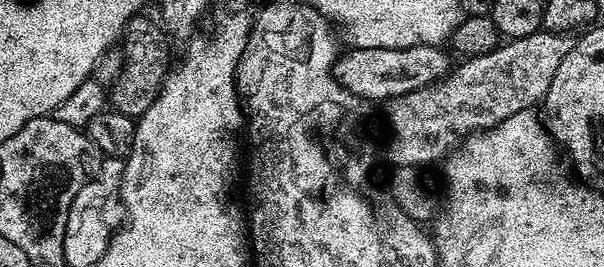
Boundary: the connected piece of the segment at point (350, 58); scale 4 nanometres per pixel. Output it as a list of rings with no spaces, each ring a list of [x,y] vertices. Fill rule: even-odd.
[[[415,45],[405,49],[391,49],[390,47],[355,47],[341,52],[336,58],[336,66],[332,73],[346,91],[358,95],[365,103],[381,101],[387,103],[393,101],[398,95],[406,95],[410,91],[418,91],[422,87],[431,85],[433,81],[440,81],[448,76],[453,68],[451,61],[438,45]]]

